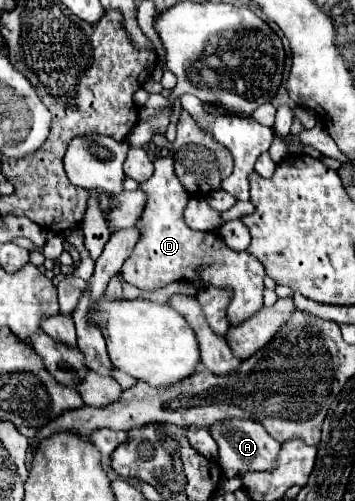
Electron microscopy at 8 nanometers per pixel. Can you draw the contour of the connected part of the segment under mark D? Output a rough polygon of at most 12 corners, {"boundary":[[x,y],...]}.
{"boundary":[[172,158],[154,176],[122,266],[128,284],[230,290],[228,322],[262,308],[264,266],[184,222]]}

